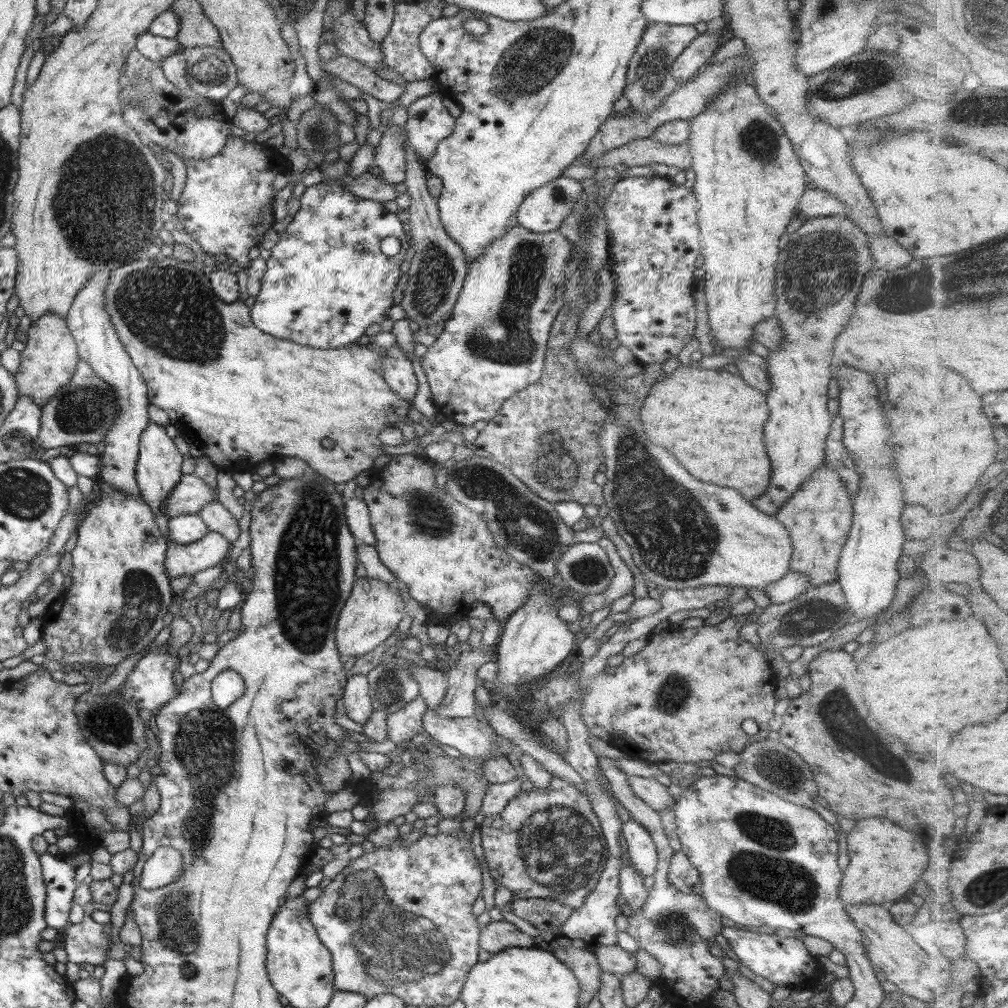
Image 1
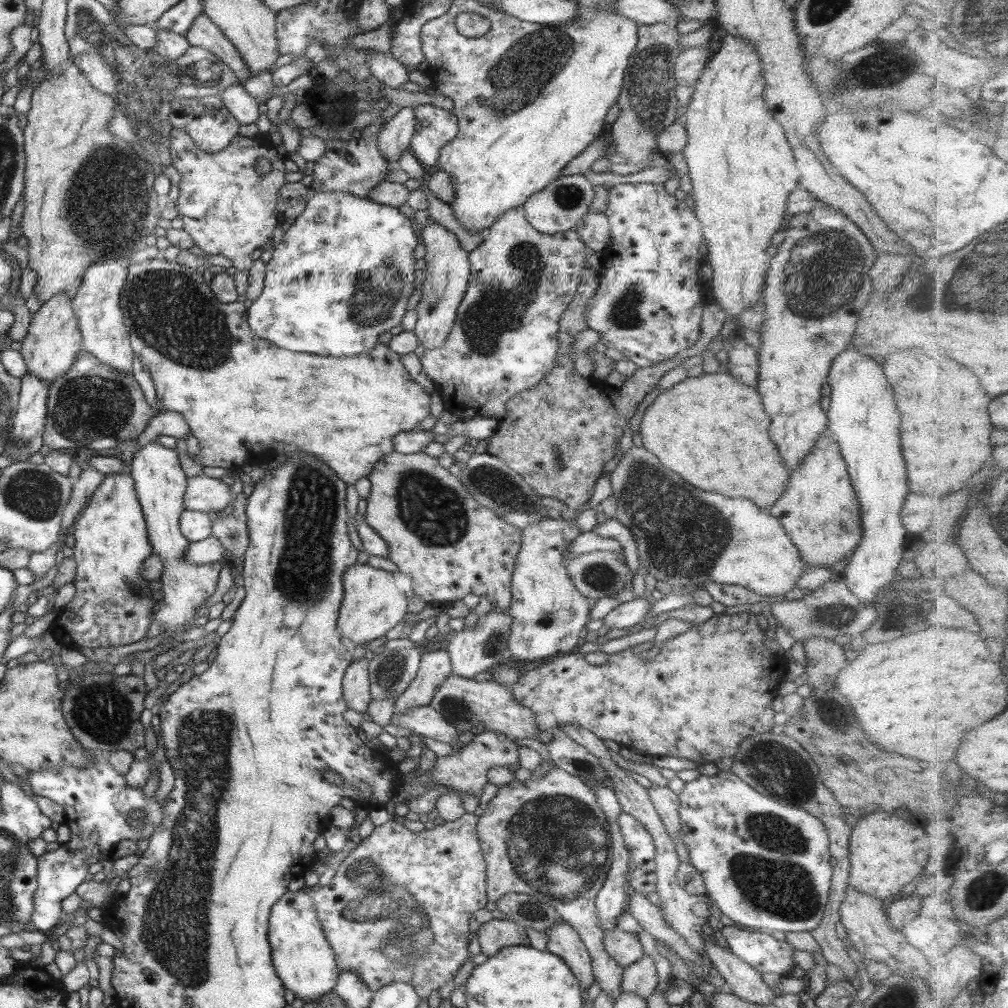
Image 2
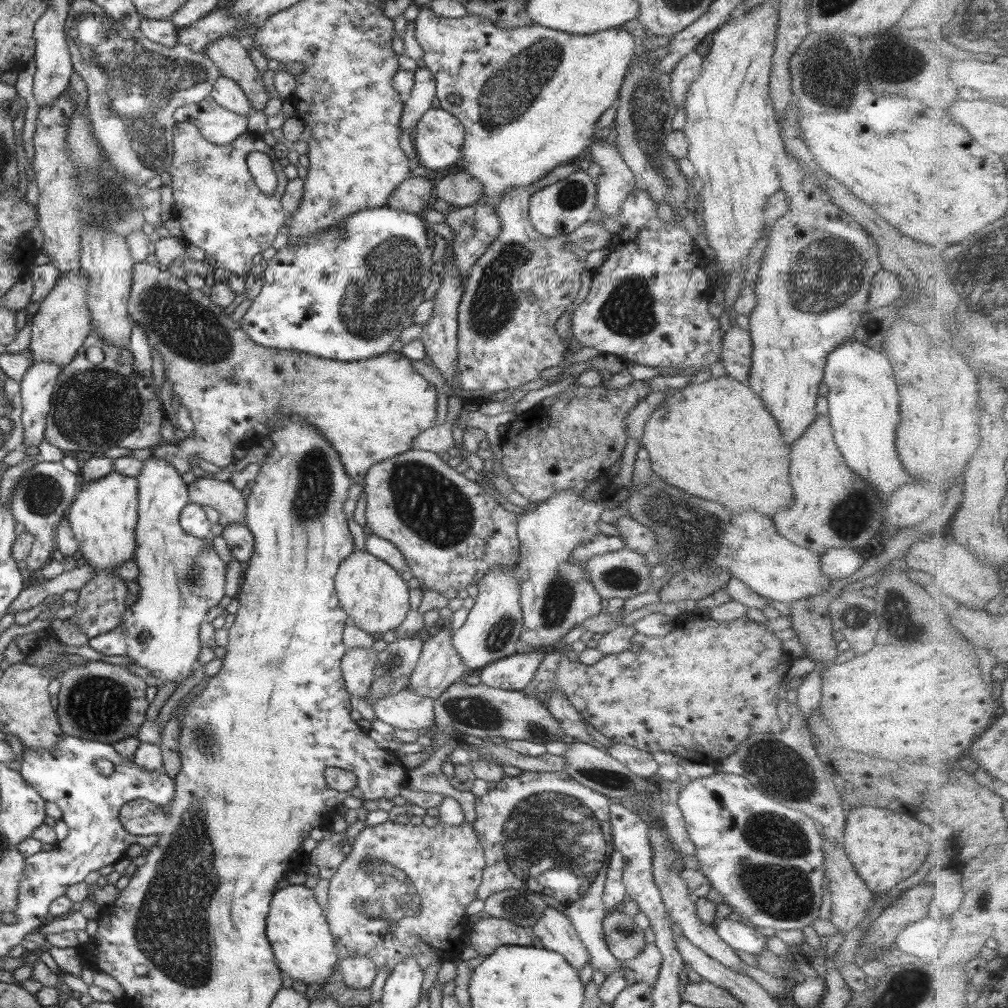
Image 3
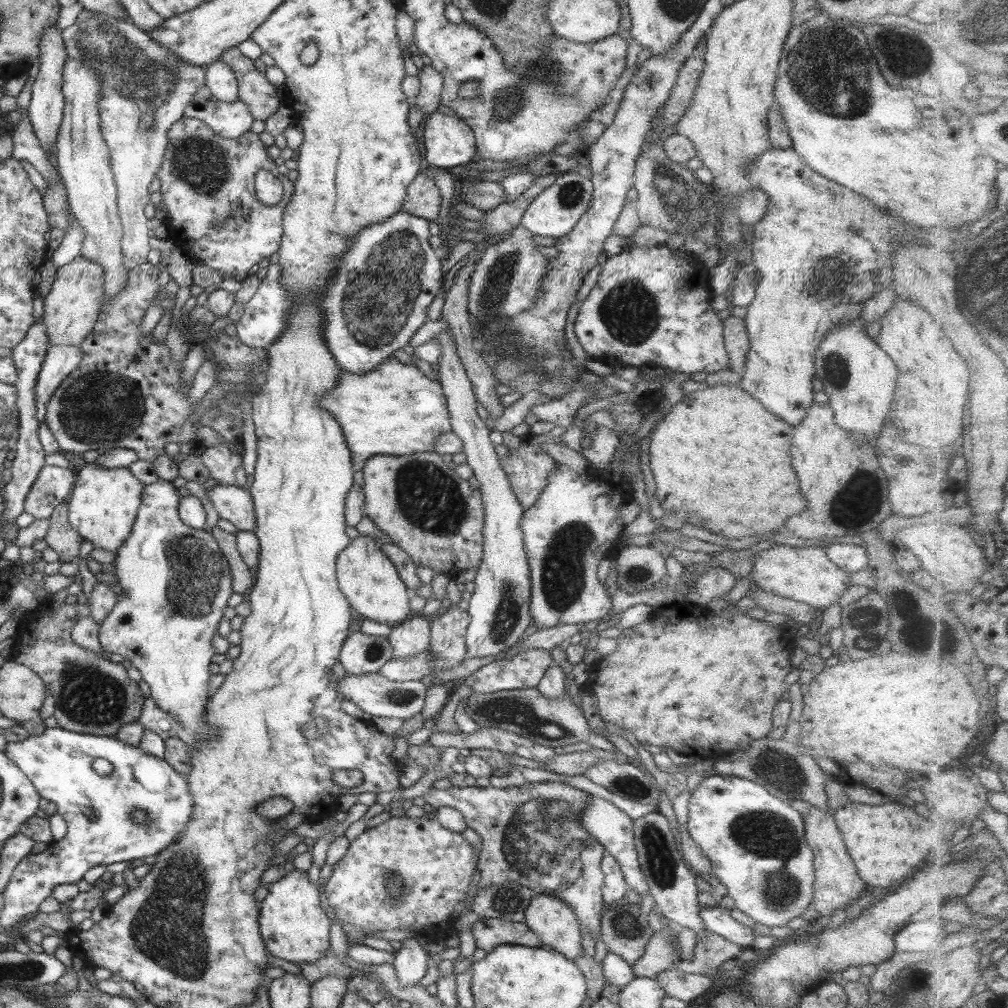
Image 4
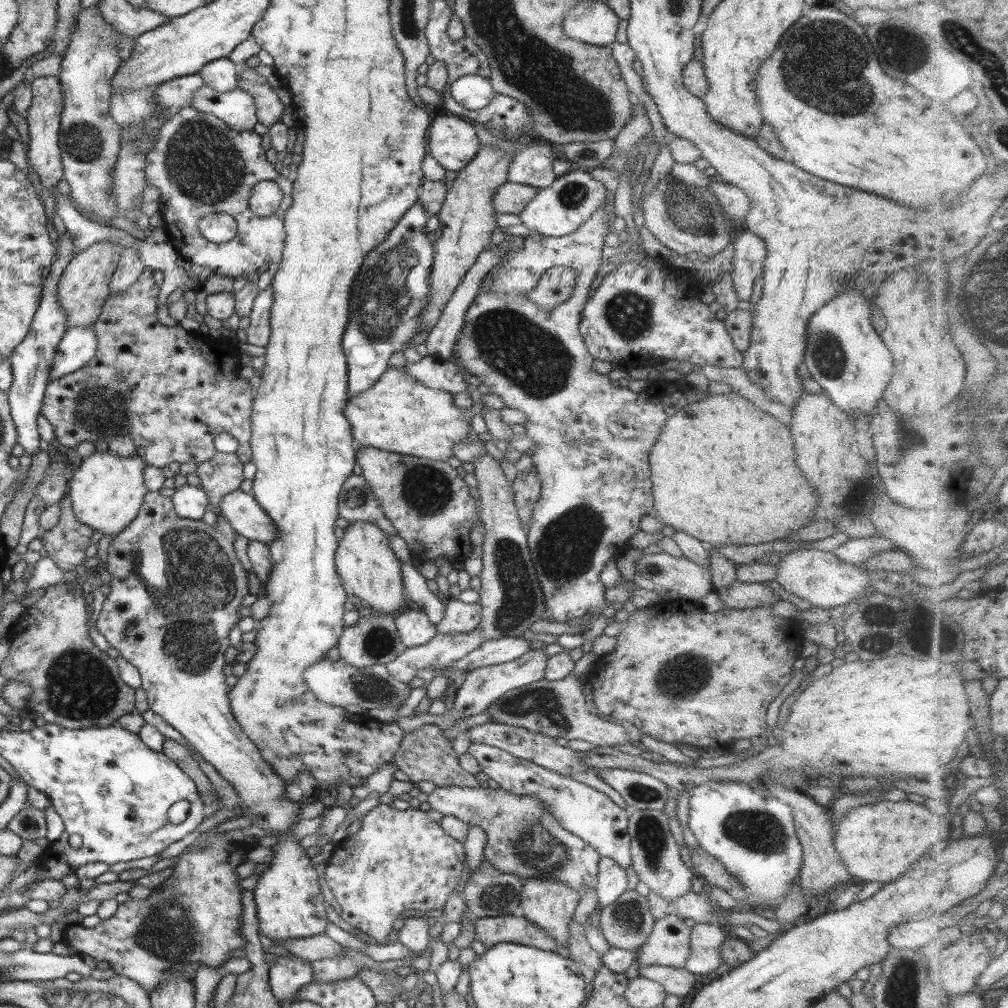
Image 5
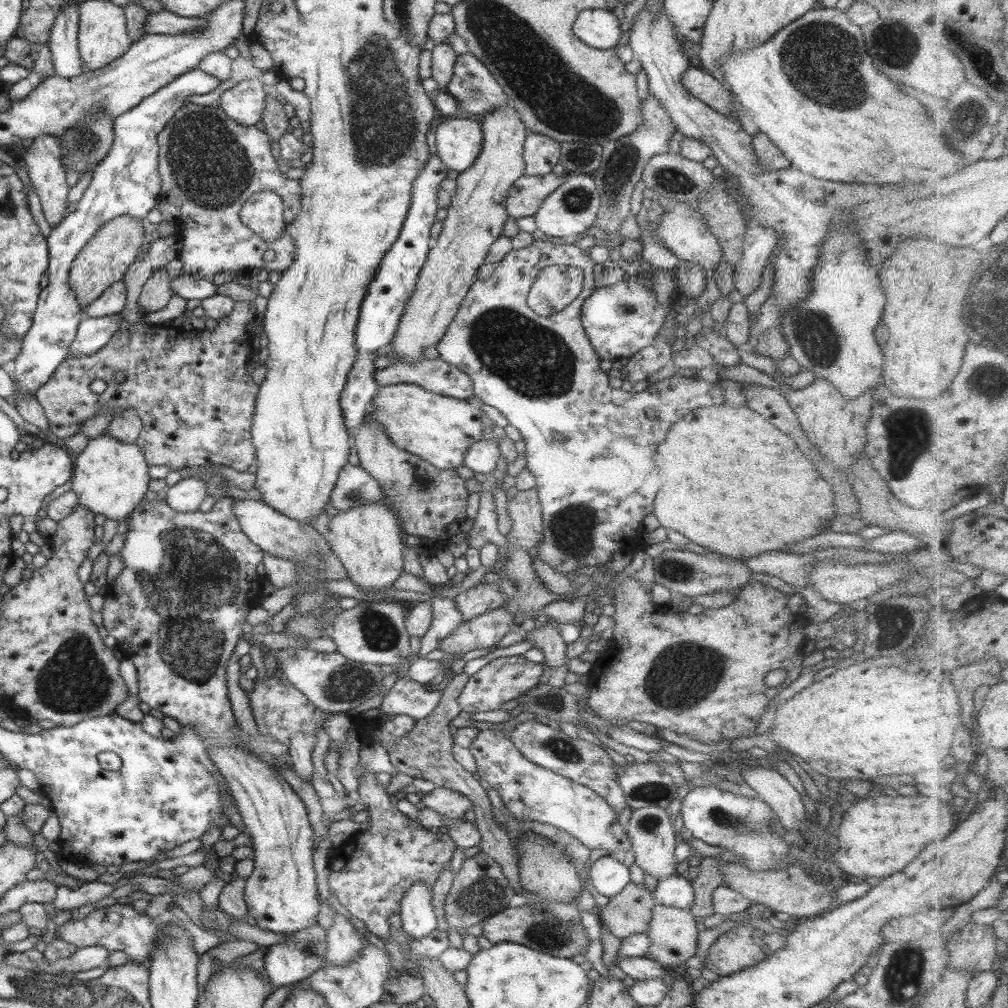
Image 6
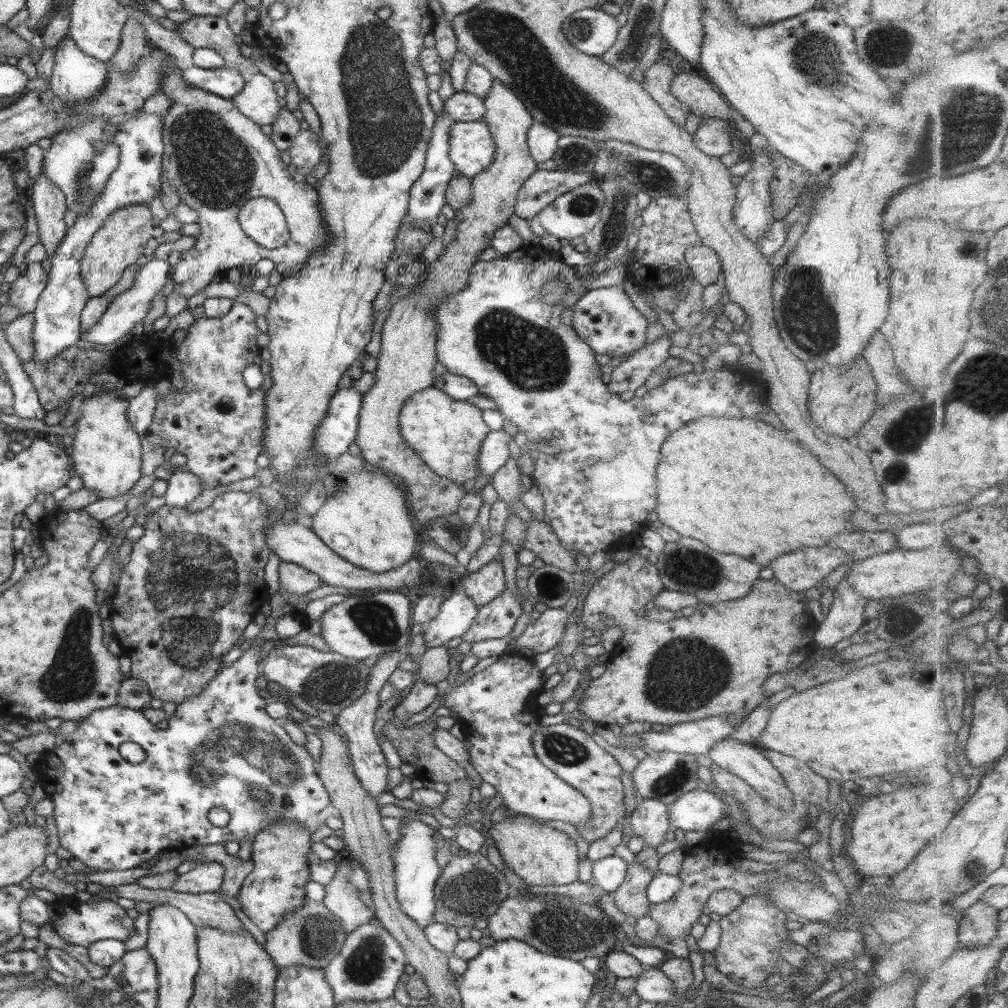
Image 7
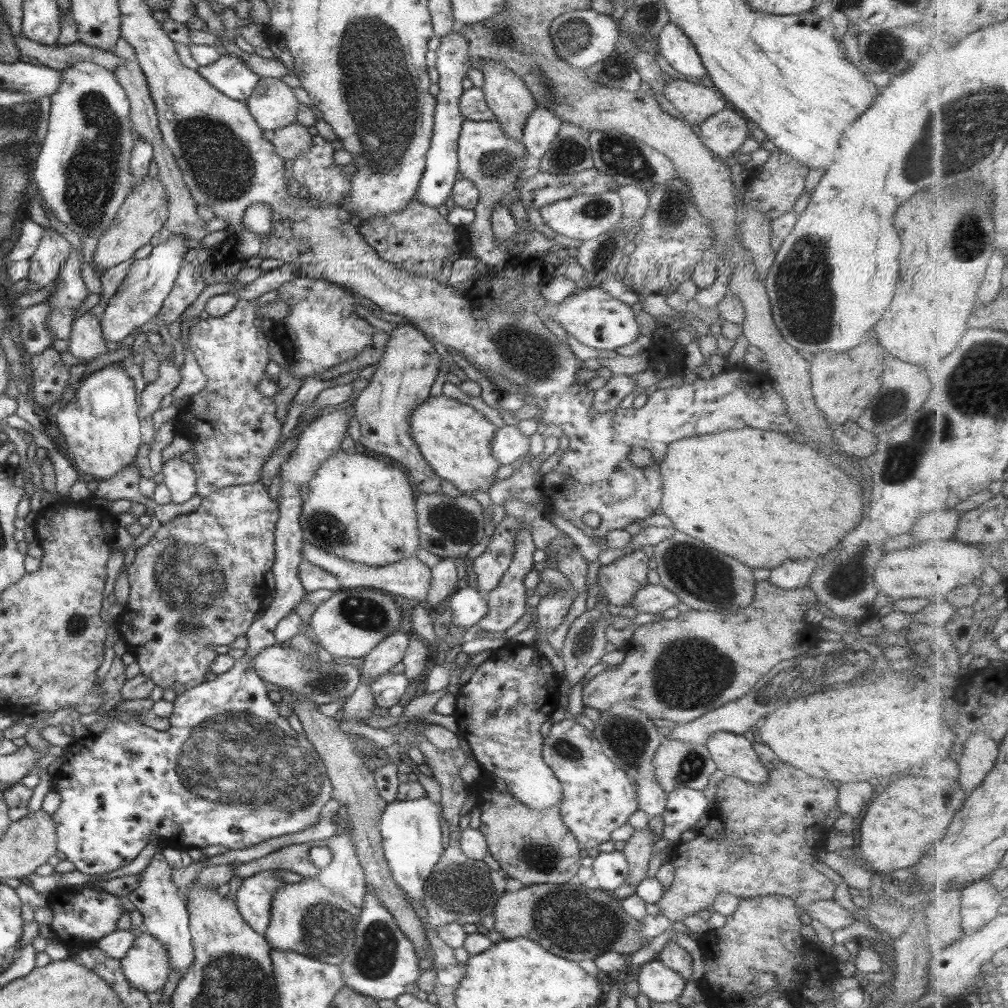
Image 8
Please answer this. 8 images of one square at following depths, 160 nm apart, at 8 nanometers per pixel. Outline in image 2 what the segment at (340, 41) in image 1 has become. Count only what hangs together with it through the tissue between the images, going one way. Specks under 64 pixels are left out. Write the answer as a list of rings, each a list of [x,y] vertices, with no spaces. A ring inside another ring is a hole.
[[[368,49],[369,70],[379,82],[389,88],[399,88],[408,80],[408,70],[398,60],[395,60],[391,54],[377,53]]]

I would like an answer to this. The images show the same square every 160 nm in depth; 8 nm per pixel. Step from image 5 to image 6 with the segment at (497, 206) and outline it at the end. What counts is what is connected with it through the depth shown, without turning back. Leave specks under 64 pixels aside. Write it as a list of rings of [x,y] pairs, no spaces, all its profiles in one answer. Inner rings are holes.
[[[545,174],[545,176],[521,176],[509,191],[503,204],[510,219],[533,217],[543,200],[563,185],[566,174]]]

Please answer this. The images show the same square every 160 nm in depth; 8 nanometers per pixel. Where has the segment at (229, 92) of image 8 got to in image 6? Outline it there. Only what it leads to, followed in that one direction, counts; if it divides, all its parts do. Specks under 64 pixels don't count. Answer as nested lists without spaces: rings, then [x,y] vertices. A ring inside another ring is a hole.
[[[198,67],[192,68],[112,120],[113,138],[108,154],[92,169],[91,181],[79,202],[76,202],[77,208],[72,213],[68,212],[46,238],[46,284],[39,295],[40,302],[38,310],[34,311],[33,324],[21,337],[21,350],[13,360],[11,378],[15,382],[15,393],[34,396],[36,390],[51,378],[55,367],[68,357],[69,345],[74,341],[79,322],[85,317],[68,285],[69,269],[75,255],[103,224],[124,215],[141,220],[161,202],[161,182],[157,174],[158,134],[173,113],[187,102],[187,96],[207,94],[219,84],[219,79],[205,74]]]

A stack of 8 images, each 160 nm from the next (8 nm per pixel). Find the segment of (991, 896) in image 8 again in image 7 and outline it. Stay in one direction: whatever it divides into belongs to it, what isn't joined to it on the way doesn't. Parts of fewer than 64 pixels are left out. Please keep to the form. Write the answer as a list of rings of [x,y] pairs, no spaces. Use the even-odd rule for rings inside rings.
[[[983,901],[971,903],[958,914],[961,946],[987,946],[999,932],[999,910]]]

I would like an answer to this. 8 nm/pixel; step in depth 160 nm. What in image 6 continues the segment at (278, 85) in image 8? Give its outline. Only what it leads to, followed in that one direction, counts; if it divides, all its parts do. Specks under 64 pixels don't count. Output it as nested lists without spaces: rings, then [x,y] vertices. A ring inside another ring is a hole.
[[[260,78],[244,79],[224,90],[216,105],[235,122],[253,126],[261,120],[267,91]]]

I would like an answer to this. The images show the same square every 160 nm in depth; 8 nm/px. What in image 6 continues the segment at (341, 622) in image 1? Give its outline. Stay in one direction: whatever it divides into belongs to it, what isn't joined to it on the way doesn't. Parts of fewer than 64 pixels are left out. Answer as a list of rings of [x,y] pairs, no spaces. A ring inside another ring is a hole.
[[[386,501],[379,503],[359,503],[344,511],[337,511],[329,519],[328,529],[333,534],[331,548],[343,568],[347,571],[348,578],[359,590],[377,590],[391,586],[403,571],[404,533],[400,526],[398,516],[389,508]]]

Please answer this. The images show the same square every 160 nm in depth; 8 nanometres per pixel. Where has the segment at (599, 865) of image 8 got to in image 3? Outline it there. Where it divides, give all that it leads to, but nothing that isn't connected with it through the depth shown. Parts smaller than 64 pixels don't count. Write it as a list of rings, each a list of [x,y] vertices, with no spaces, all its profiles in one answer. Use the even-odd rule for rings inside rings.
[[[613,850],[607,860],[606,877],[602,892],[602,901],[606,906],[606,912],[620,907],[621,900],[625,898],[624,884],[622,883],[623,857],[620,852]]]

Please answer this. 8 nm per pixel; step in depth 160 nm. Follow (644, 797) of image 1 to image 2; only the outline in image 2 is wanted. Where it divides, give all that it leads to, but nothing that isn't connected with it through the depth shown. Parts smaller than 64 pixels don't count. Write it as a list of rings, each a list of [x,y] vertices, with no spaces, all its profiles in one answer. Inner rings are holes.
[[[668,787],[647,788],[647,794],[670,839],[680,838],[679,801]]]

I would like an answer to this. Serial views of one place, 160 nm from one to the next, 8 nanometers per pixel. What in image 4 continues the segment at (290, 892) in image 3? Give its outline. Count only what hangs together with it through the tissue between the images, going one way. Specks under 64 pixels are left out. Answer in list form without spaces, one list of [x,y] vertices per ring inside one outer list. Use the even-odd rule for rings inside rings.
[[[289,867],[289,871],[266,887],[265,898],[258,904],[258,931],[264,948],[271,955],[298,964],[324,956],[328,946],[329,919],[319,905],[322,894],[309,882],[307,873]]]

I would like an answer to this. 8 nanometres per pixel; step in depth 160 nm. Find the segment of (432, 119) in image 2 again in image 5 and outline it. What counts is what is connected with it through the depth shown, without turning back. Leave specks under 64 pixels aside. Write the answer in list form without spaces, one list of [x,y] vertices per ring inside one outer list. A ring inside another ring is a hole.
[[[437,115],[428,126],[427,153],[445,171],[462,170],[479,150],[473,125],[456,115]]]

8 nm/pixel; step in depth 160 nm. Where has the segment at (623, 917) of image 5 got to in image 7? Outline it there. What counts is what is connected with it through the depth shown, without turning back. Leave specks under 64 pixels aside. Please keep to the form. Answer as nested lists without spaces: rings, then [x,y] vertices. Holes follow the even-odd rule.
[[[636,854],[634,861],[626,865],[625,878],[621,881],[621,884],[617,887],[617,890],[614,891],[611,895],[614,897],[615,906],[627,917],[631,918],[631,921],[639,920],[643,918],[648,912],[649,902],[647,900],[645,889],[649,881],[652,879],[652,874],[645,866],[641,865],[636,859]]]

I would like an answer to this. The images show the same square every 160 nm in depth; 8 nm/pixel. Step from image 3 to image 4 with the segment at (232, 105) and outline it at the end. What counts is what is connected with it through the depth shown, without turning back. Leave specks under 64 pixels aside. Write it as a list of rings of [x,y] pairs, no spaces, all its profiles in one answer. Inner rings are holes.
[[[217,60],[204,67],[204,85],[221,102],[233,102],[238,99],[238,84],[228,64]]]

